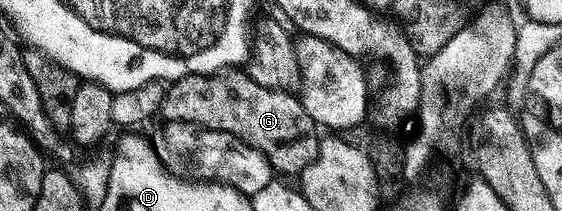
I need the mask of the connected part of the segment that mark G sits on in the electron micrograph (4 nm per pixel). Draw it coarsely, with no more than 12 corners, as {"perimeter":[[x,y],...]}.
{"perimeter":[[191,73],[159,116],[234,135],[299,175],[322,137],[295,92]]}

